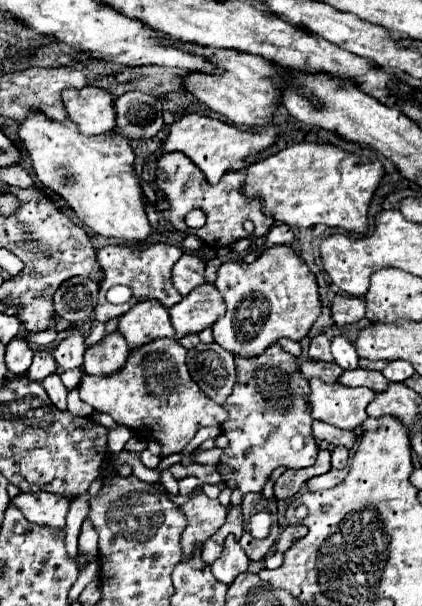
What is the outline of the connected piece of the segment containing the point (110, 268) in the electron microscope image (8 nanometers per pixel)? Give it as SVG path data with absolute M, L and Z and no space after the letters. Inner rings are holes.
M109 244L109 246L103 246L97 250L97 262L101 264L103 268L103 282L99 284L99 302L95 306L95 318L99 322L107 322L111 318L117 318L121 314L125 314L133 304L141 302L143 298L145 300L161 300L161 304L165 304L167 308L171 308L175 304L182 300L181 294L176 290L171 280L171 268L177 260L182 256L183 251L171 244L151 244L147 248L143 246L115 246L115 244ZM115 284L125 284L133 290L133 298L121 306L115 306L115 304L109 304L105 294L111 286Z

